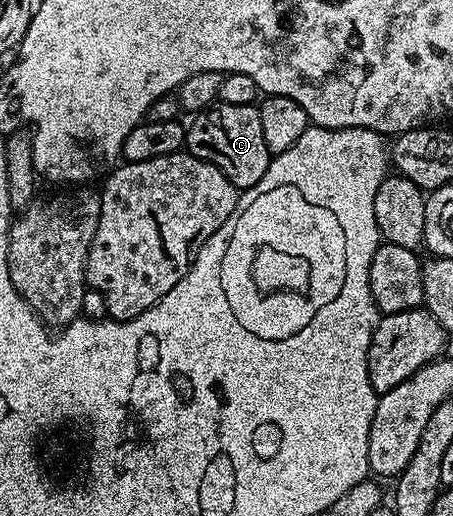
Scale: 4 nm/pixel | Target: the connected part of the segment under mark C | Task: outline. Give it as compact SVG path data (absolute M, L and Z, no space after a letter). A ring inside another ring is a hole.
M215 103L193 118L186 129L185 148L193 157L211 161L232 182L234 188L245 191L260 183L268 171L272 154L264 141L259 110L254 105L223 105Z

